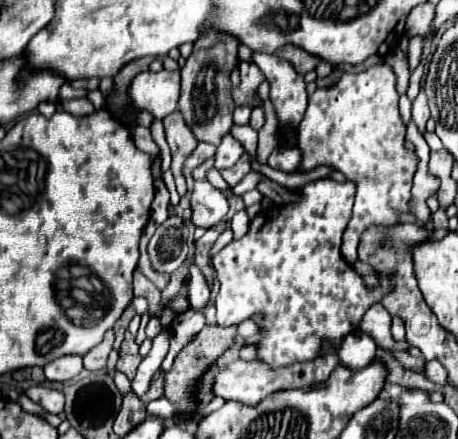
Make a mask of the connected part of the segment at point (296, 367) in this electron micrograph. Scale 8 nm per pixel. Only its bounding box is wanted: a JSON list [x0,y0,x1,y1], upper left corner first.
[211,351,339,405]

